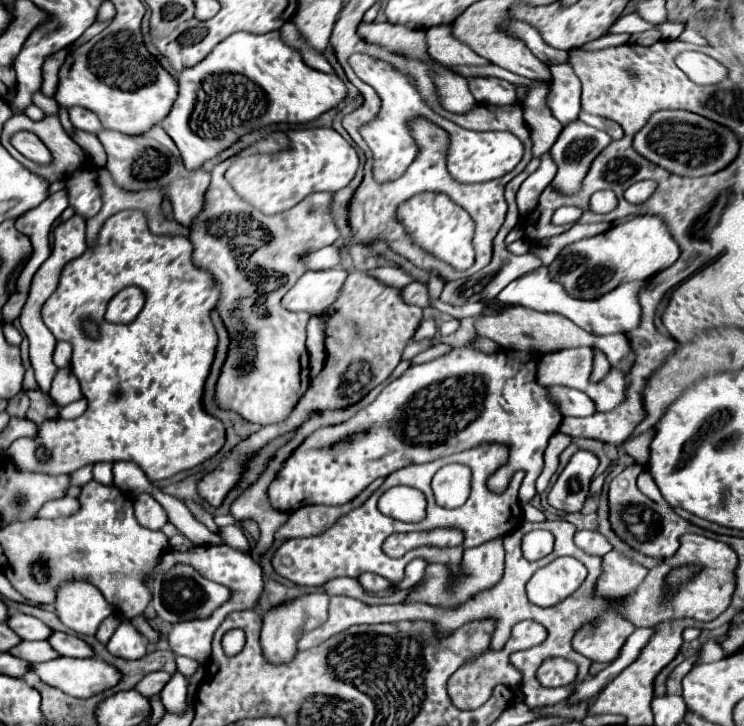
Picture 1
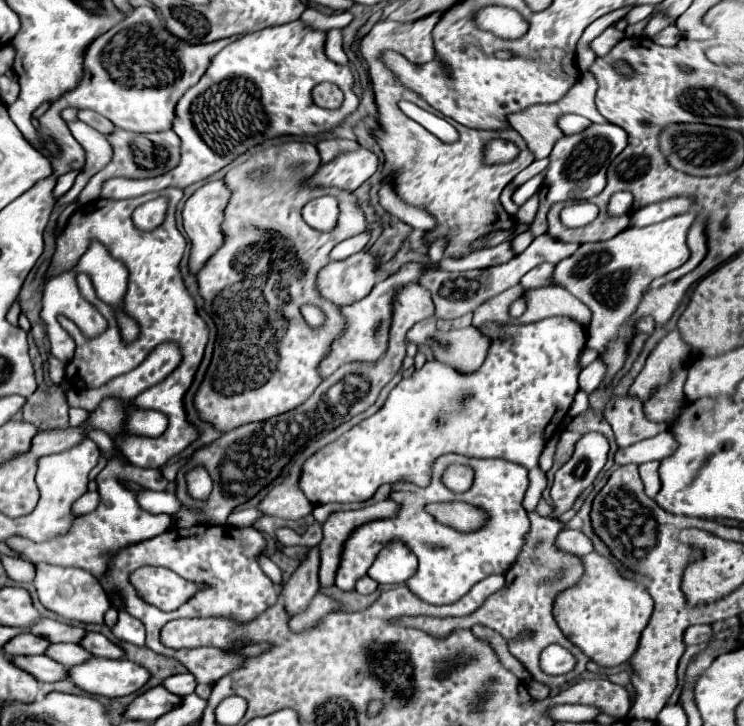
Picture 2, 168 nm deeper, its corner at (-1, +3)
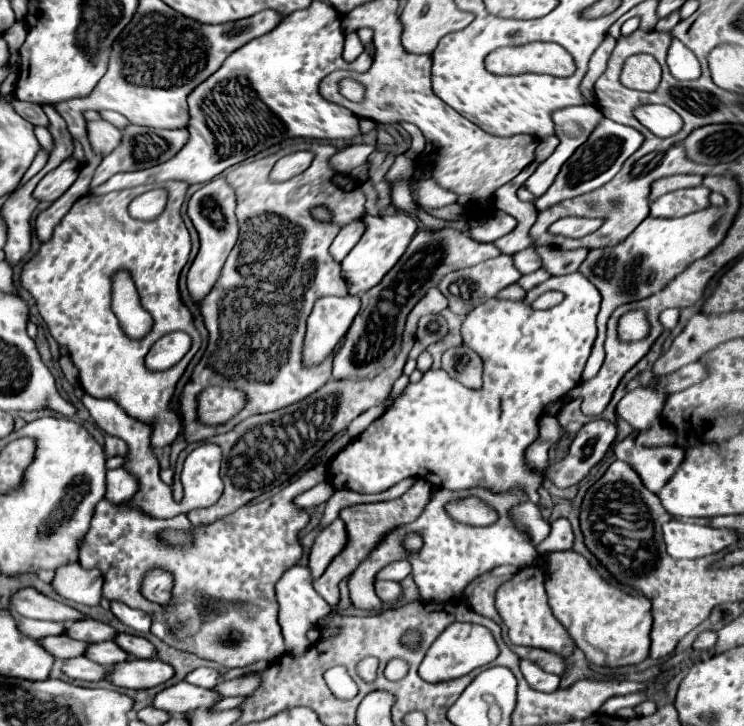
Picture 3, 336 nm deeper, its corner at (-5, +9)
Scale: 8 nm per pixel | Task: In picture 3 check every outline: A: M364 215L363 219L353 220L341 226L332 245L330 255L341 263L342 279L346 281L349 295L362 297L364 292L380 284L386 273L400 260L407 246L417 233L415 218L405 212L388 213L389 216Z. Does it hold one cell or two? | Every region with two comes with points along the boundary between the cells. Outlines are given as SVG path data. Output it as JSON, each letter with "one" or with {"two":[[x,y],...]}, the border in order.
{"A":{"two":[[363,218],[365,225],[363,233],[341,259],[341,263]]}}

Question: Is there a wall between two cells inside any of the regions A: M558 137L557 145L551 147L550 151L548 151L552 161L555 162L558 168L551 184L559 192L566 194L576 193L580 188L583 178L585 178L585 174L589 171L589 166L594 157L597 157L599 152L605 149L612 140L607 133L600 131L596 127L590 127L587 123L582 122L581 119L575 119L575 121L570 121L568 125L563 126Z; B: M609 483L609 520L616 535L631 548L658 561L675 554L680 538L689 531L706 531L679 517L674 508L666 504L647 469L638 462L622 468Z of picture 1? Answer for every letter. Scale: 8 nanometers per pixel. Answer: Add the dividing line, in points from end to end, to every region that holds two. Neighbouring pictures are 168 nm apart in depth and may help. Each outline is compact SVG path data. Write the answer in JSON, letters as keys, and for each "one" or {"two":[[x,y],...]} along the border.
{"A":"one","B":{"two":[[644,468],[637,476],[637,487],[652,500],[665,504]]}}

